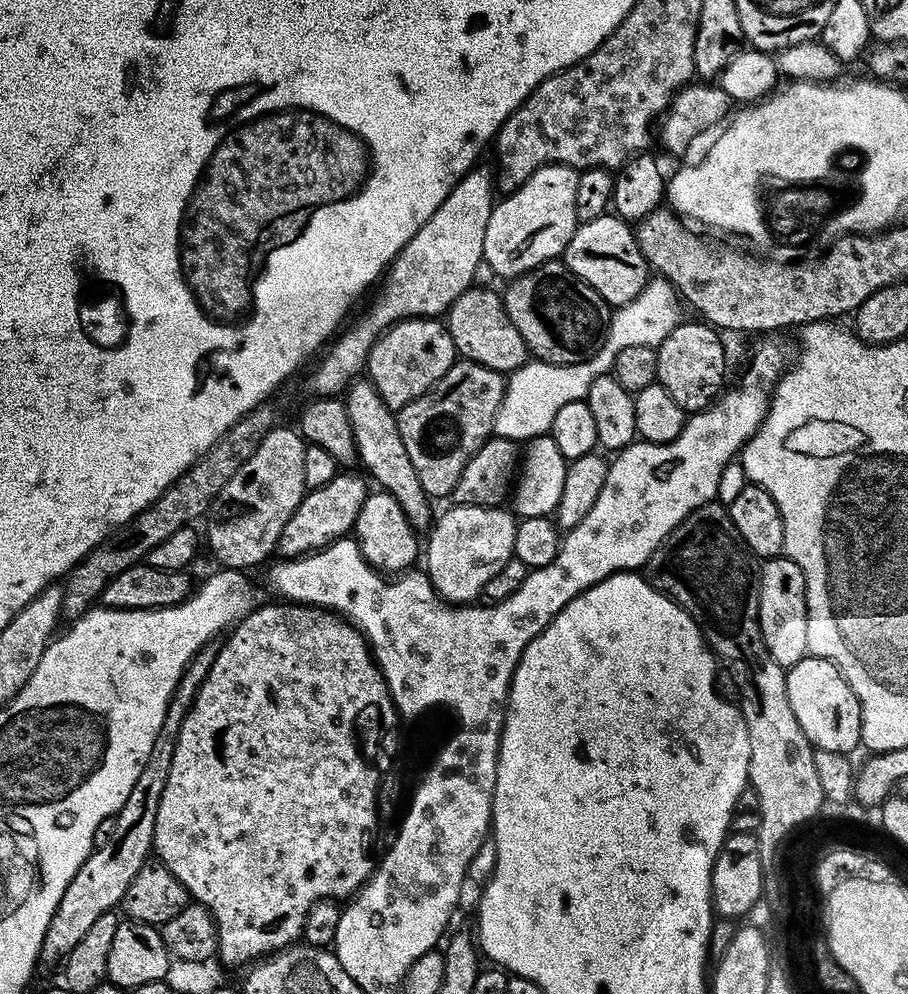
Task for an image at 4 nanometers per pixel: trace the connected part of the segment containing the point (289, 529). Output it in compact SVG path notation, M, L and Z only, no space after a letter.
M340 470L330 482L326 482L326 486L307 489L302 502L298 502L298 510L290 514L290 522L286 522L278 538L276 548L281 552L279 555L284 558L306 556L330 546L335 540L345 539L355 529L362 502L366 502L370 491L369 481L360 476L355 476L352 470Z

